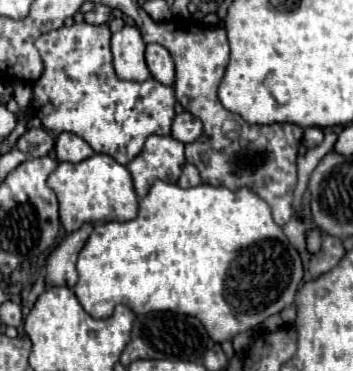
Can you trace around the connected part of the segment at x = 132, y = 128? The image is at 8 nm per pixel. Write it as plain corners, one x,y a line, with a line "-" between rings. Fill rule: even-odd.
75,23
45,33
35,41
43,59
43,73
33,85
33,109
41,125
59,135
63,131
83,137
95,153
111,155
117,163
133,161
149,135
171,135
175,117
175,91
153,77
135,83
121,81
113,71
107,23

